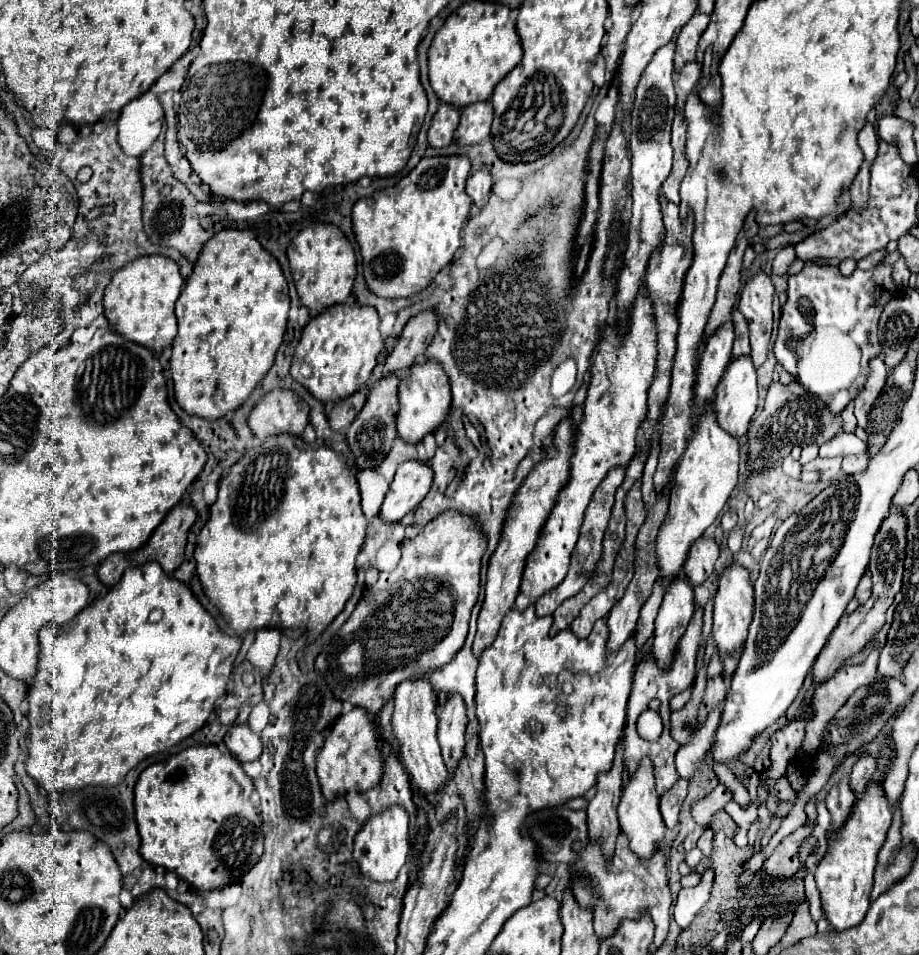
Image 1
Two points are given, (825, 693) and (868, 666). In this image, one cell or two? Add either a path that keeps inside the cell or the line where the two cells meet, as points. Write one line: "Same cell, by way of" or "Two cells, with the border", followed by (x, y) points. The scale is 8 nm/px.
Same cell, by way of (847, 682)

